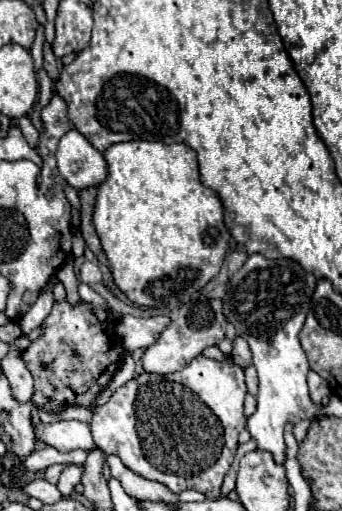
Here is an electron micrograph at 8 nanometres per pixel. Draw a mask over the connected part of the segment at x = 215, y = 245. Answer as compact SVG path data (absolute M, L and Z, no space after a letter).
M139 139L139 141L115 143L103 153L103 157L107 161L107 177L97 187L97 199L95 199L95 209L93 209L93 227L95 227L95 231L97 231L99 239L101 239L101 247L103 247L103 253L107 257L107 261L109 261L115 285L129 297L129 301L133 301L139 307L157 307L161 303L169 303L173 297L183 299L185 293L193 293L193 291L203 289L207 285L207 281L213 279L215 275L219 275L219 271L221 271L225 253L229 249L229 231L227 231L227 227L223 223L221 201L217 199L215 191L209 189L209 187L203 187L203 183L199 179L195 151L191 147L187 147L187 145L183 145L183 143L167 145L167 143L161 143L161 141L143 141L143 139Z

